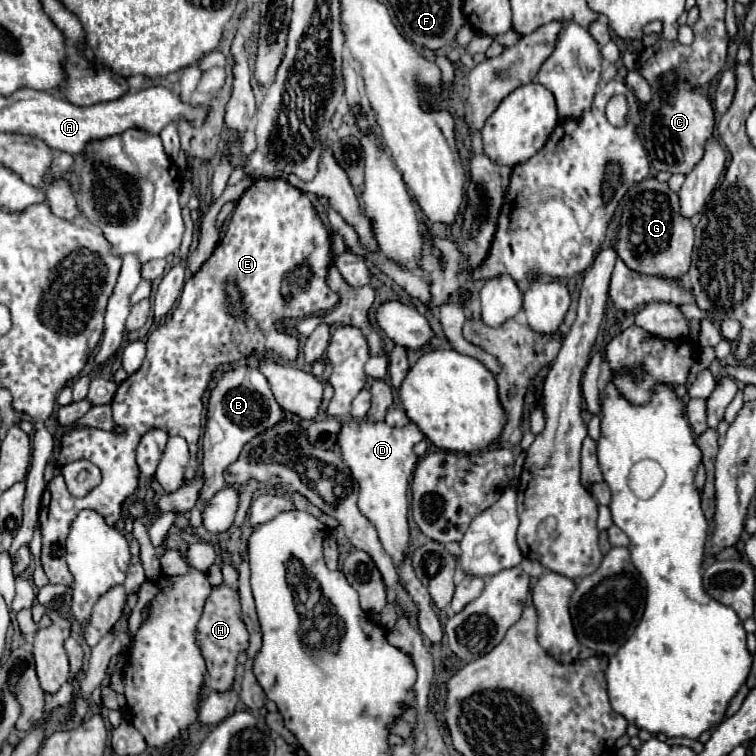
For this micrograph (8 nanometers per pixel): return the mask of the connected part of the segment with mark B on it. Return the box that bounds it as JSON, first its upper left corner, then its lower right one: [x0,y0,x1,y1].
[199,366,283,506]

